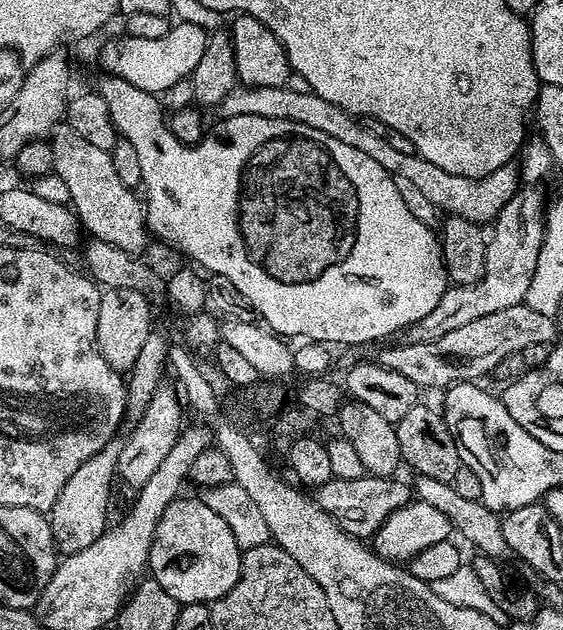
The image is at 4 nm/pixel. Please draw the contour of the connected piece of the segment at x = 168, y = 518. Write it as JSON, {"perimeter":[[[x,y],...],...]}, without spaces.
{"perimeter":[[[185,499],[173,500],[167,506],[167,510],[163,510],[163,518],[159,518],[153,545],[149,551],[147,572],[155,582],[159,582],[159,586],[163,586],[163,590],[167,590],[167,594],[171,594],[171,598],[177,600],[178,604],[210,605],[214,600],[223,598],[223,594],[227,594],[227,590],[231,590],[231,586],[239,582],[243,550],[235,542],[231,526],[227,526],[227,522],[223,522],[223,518],[219,518],[219,514],[215,514],[215,510],[211,510],[211,506],[207,506],[204,499]]]}

